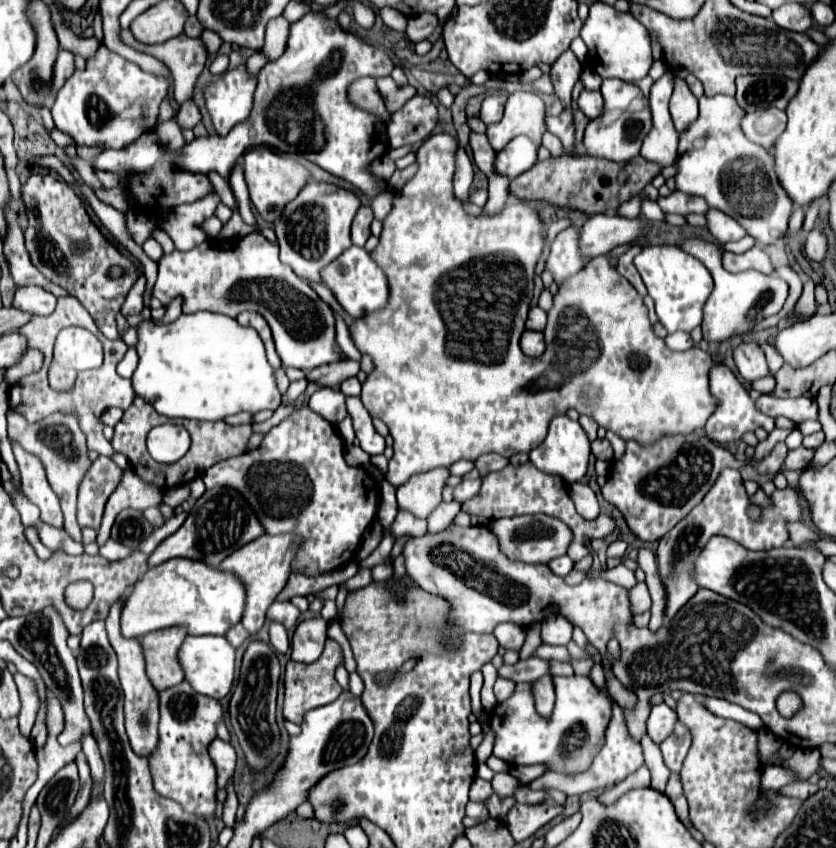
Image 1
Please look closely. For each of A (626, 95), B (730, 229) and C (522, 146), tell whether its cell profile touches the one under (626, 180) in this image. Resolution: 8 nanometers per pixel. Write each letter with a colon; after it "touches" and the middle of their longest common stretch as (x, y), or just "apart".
A: touches (607, 158)
B: apart
C: touches (525, 171)

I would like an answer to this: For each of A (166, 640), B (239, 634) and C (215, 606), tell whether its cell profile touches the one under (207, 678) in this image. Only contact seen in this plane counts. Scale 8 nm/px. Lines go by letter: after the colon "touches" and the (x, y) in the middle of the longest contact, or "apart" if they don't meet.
A: touches (180, 659)
B: touches (229, 642)
C: touches (206, 634)

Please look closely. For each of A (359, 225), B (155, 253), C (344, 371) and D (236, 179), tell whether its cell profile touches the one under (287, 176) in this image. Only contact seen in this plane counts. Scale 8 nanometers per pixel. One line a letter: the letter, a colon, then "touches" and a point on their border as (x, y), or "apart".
A: apart
B: apart
C: apart
D: touches (245, 182)

